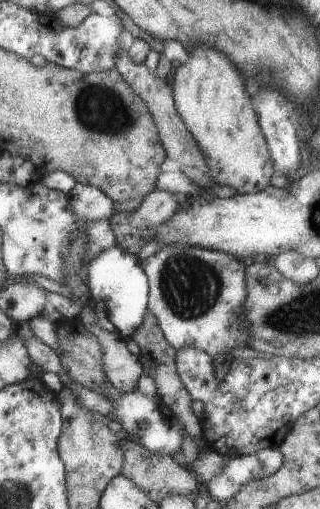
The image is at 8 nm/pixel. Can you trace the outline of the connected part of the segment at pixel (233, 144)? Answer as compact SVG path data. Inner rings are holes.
M196 43L186 53L186 61L174 70L170 90L178 115L205 155L213 183L231 186L239 194L263 190L270 185L268 179L274 173L275 163L238 71L222 53L204 43Z

